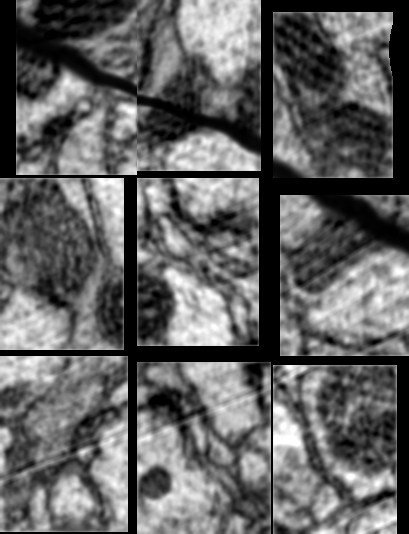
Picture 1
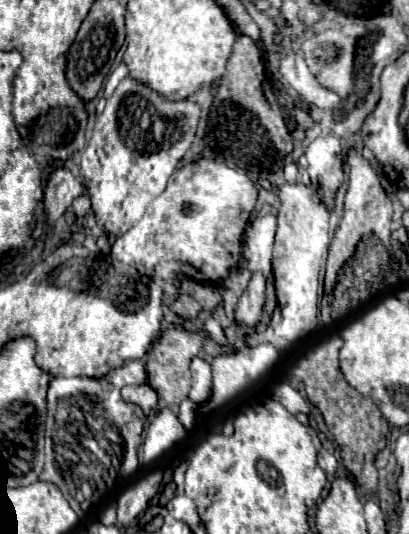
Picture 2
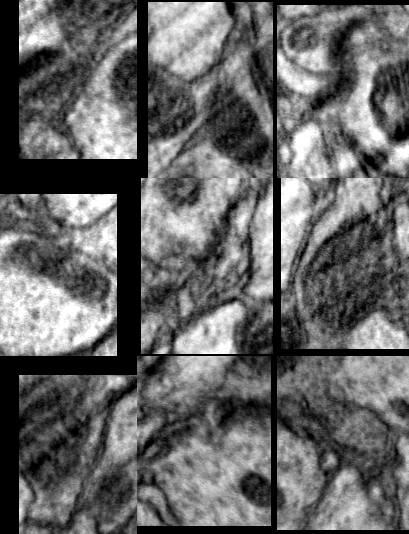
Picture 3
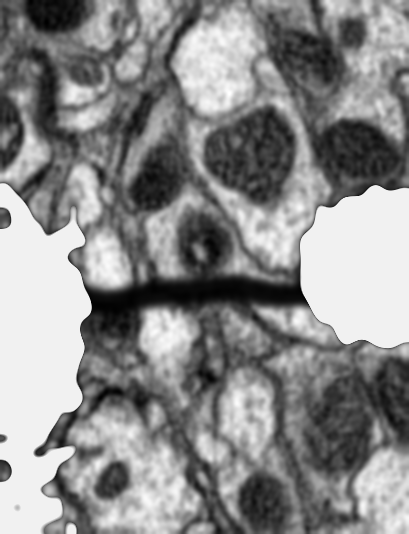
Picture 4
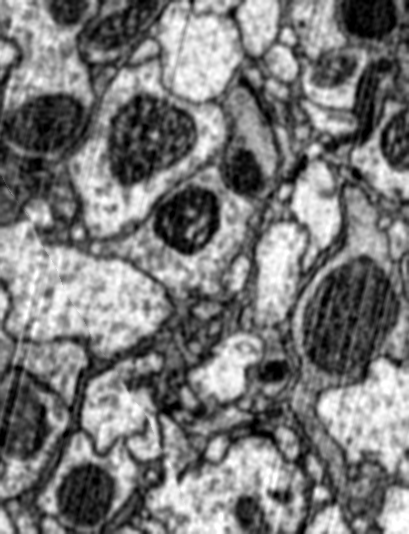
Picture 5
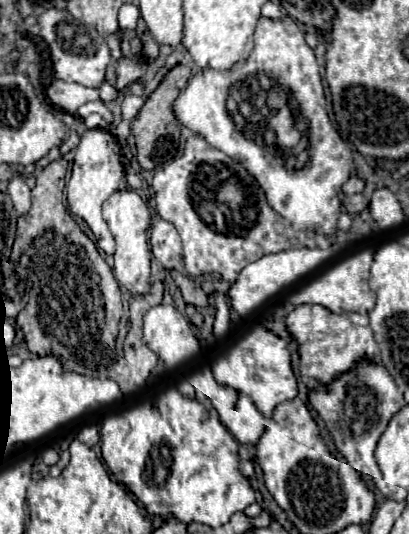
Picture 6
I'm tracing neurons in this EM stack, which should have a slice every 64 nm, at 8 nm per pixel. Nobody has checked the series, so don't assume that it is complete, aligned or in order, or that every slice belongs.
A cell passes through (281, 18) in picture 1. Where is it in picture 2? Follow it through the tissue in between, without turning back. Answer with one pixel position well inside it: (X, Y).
(100, 37)

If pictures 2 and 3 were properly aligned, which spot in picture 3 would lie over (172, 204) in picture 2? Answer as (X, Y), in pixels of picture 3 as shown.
(167, 182)

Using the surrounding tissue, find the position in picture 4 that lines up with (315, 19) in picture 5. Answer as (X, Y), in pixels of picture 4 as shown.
(101, 15)

